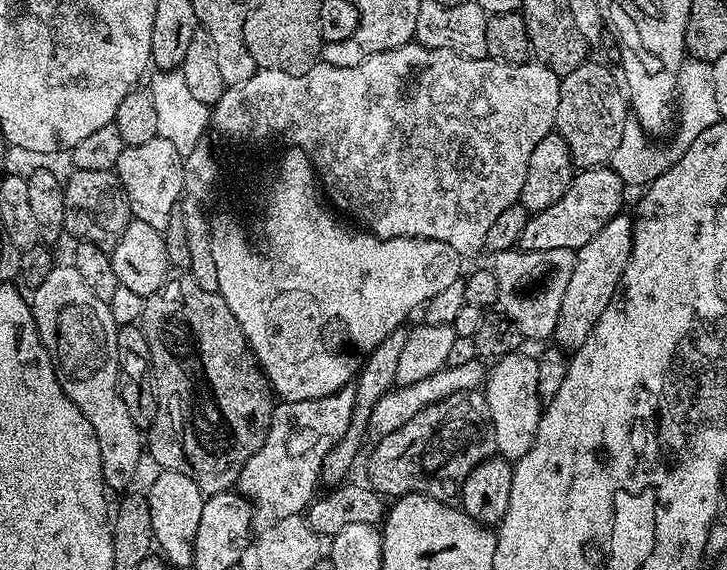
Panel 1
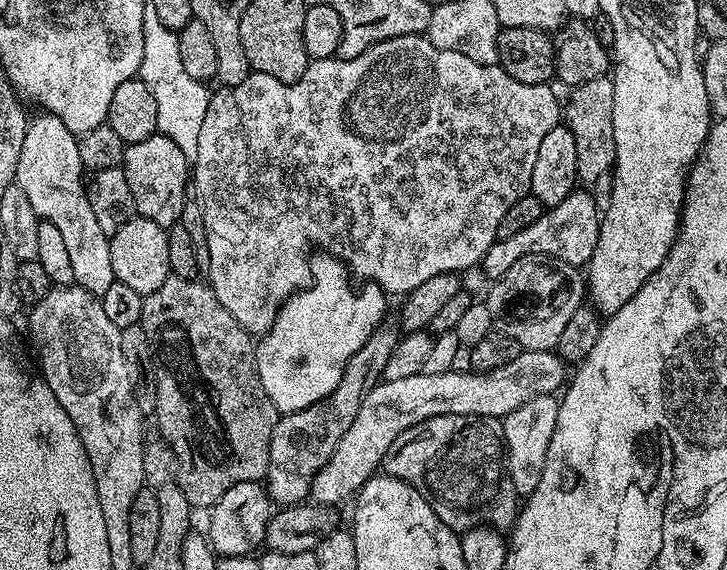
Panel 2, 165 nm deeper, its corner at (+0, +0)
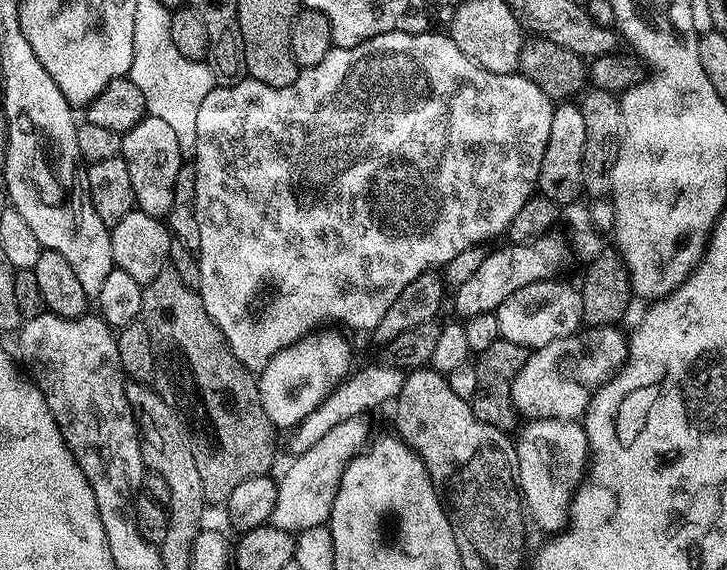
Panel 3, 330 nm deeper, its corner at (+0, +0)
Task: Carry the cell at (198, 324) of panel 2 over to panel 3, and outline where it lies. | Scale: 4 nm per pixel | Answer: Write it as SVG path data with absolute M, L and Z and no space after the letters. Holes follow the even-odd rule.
M166 267L158 278L143 285L142 310L140 320L150 334L156 359L155 390L176 413L184 419L190 429L194 462L198 462L198 474L202 474L204 499L209 505L223 505L234 494L234 490L246 478L267 476L273 470L272 458L276 452L277 429L272 427L266 410L262 410L262 398L257 377L243 364L239 364L236 355L229 351L216 324L206 314L197 289L186 286L178 278L178 270Z

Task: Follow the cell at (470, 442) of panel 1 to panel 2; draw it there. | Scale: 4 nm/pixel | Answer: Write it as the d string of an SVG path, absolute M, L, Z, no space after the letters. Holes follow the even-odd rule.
M439 416L418 422L394 438L382 468L387 475L414 486L430 510L457 534L477 527L481 521L496 530L511 529L516 522L518 493L506 475L504 425L499 419Z

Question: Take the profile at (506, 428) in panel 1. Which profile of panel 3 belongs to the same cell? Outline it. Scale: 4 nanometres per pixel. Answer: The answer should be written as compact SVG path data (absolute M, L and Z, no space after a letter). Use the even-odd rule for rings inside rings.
M529 419L525 424L520 440L518 436L515 441L520 494L531 523L547 534L556 534L569 523L574 493L581 487L590 464L588 433L583 423L574 420Z

